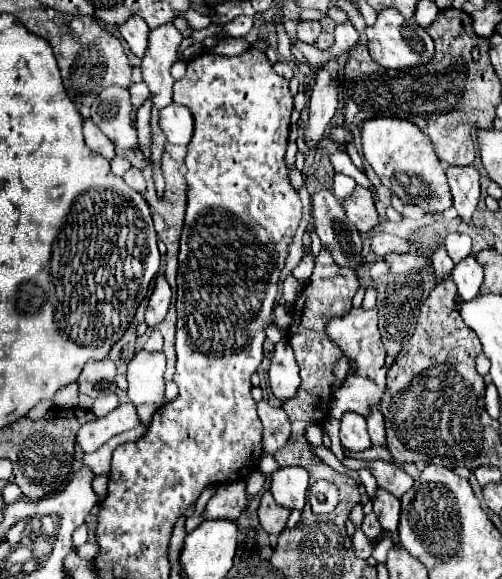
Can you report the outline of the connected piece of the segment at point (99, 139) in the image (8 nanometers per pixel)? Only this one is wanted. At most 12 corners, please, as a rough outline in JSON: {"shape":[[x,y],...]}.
{"shape":[[92,120],[84,122],[84,140],[108,160],[116,156],[112,140]]}

